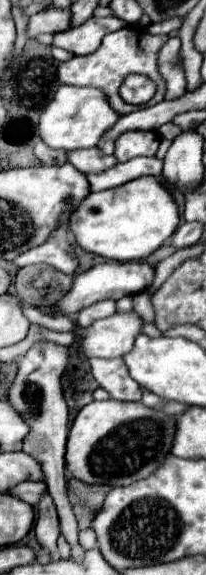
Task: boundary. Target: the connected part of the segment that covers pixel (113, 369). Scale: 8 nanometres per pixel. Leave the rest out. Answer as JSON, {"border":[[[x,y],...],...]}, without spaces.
{"border":[[[123,357],[119,359],[89,359],[91,373],[97,379],[97,383],[109,391],[111,399],[115,401],[141,401],[141,387],[135,383],[127,371],[127,365],[123,363]]]}

